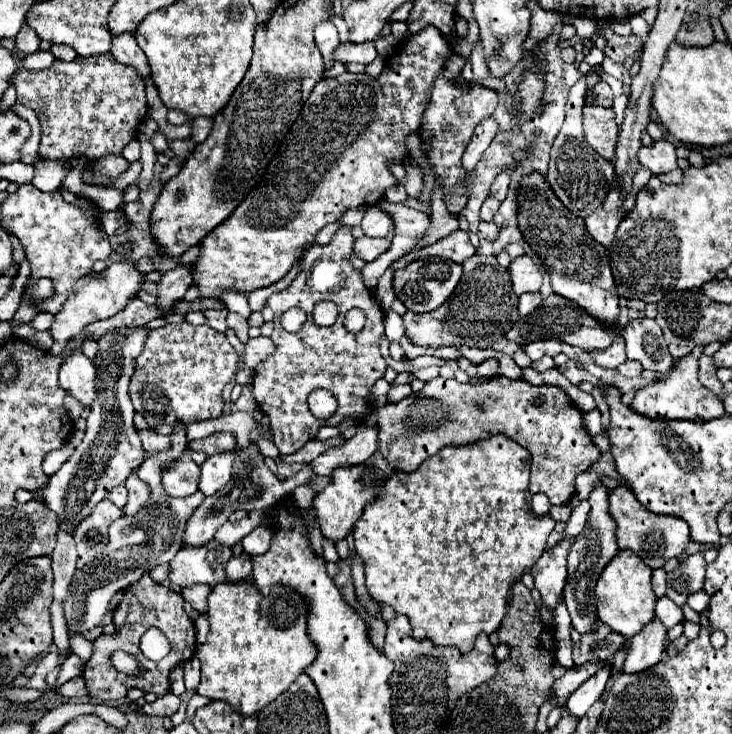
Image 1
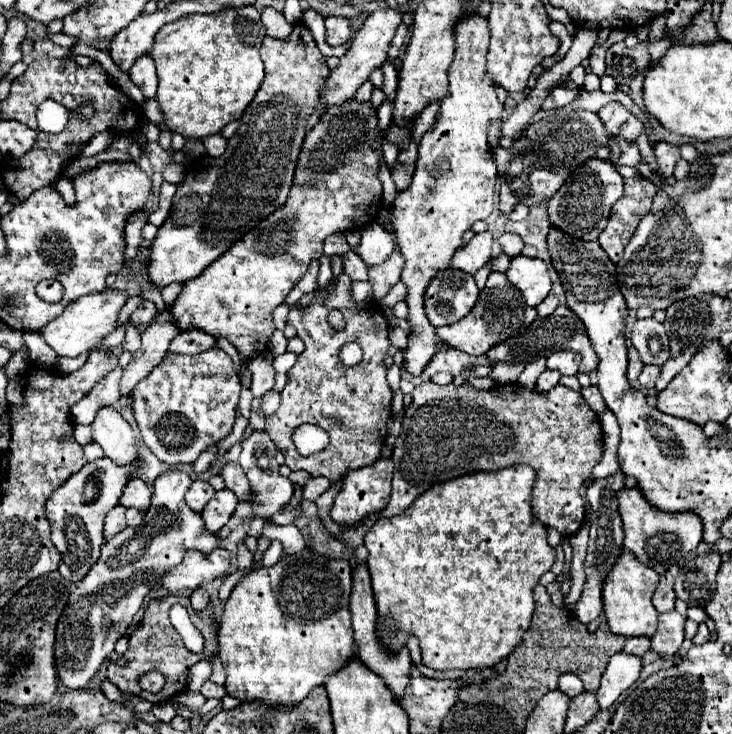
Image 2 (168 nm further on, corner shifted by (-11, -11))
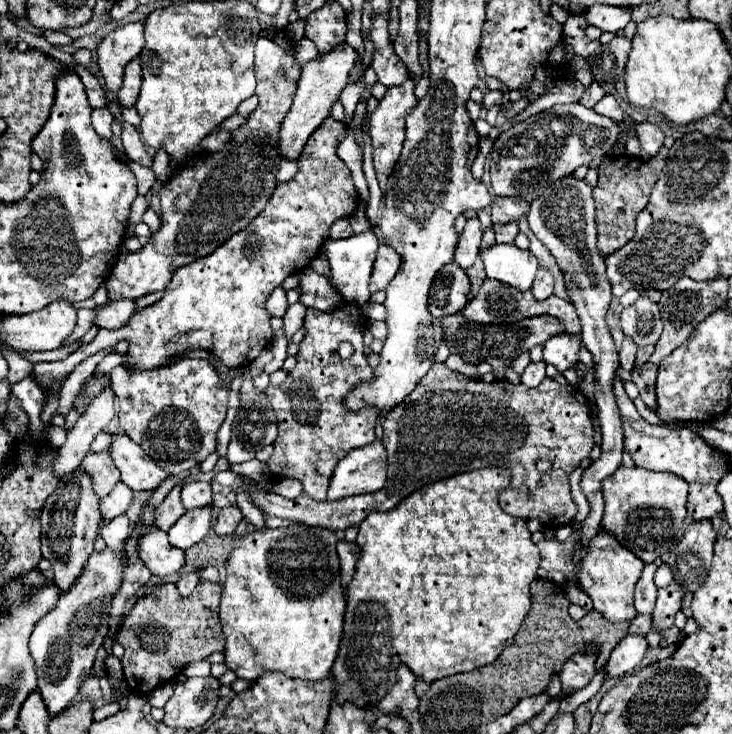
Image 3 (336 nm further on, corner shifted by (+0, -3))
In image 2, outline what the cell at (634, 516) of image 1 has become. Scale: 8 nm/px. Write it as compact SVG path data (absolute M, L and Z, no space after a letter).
M622 488L618 492L618 512L624 522L624 548L630 550L644 566L650 566L662 576L672 564L678 564L688 552L696 550L702 542L702 522L696 514L668 514L656 512L638 492L638 488Z

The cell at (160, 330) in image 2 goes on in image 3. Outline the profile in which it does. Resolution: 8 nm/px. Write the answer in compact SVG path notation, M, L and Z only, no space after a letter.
M105 388L85 410L85 414L77 420L75 428L67 432L65 444L59 448L57 456L53 458L53 474L63 478L65 474L71 474L79 468L81 460L89 452L91 440L105 430L105 426L111 422L115 410L113 410L113 390Z

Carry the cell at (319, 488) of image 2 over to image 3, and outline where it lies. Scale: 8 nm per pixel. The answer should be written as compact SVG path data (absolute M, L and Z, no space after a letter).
M279 480L279 482L275 482L273 484L273 488L271 488L271 492L273 494L279 494L279 496L283 496L283 498L295 498L295 496L299 496L301 492L303 492L303 488L301 488L301 484L297 484L295 480Z

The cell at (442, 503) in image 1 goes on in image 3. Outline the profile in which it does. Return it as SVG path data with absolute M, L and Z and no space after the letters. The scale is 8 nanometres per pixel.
M479 468L467 474L457 474L439 482L433 482L417 492L413 492L409 498L405 498L397 508L389 512L373 512L369 514L363 524L359 526L359 536L357 536L357 546L361 548L361 558L357 562L357 570L353 580L347 586L347 610L345 610L345 622L343 622L343 636L339 644L339 654L337 660L331 668L331 676L335 678L335 698L339 704L343 702L353 702L357 708L367 708L381 702L381 698L389 690L389 678L395 676L399 664L409 666L409 670L417 676L423 678L425 682L435 682L445 676L469 672L481 666L487 666L497 660L497 656L513 642L513 636L521 628L523 618L527 616L531 608L531 594L529 594L529 584L537 578L537 568L539 568L539 548L531 540L526 519L513 518L507 512L501 510L497 502L497 494L509 486L509 470L505 468Z

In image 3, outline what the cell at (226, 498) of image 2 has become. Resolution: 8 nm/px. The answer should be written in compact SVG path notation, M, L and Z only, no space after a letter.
M211 506L203 510L187 510L167 532L169 542L181 550L187 550L197 544L203 536L207 536L211 528L211 510Z

